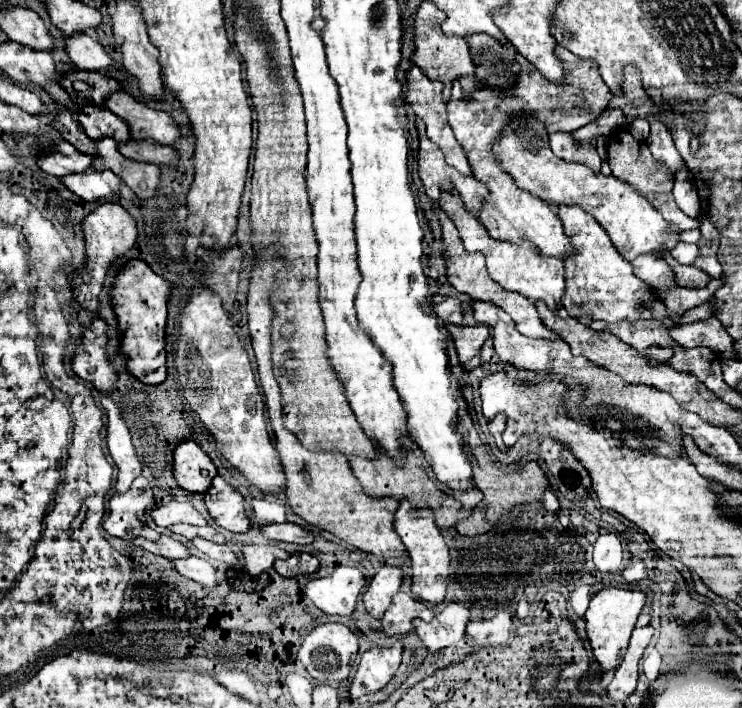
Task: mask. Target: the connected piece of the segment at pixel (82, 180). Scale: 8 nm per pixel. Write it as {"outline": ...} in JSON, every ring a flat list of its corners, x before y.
{"outline":[[83,172,83,174,69,174,63,176,61,182,81,196,85,202,97,202,97,200,107,200,109,196,117,196,121,188,121,178,115,176,113,172]]}

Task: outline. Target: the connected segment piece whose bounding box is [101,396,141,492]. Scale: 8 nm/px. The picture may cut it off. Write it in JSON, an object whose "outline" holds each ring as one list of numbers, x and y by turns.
{"outline":[[103,396,101,404,107,408,107,448,119,470,115,488,117,492,127,492,131,482,141,476,141,462,137,458,131,432,121,416,119,406,109,396]]}

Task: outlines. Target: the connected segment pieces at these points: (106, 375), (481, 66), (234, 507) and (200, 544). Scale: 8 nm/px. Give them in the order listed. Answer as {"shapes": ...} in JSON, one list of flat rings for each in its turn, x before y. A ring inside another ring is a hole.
{"shapes":[[[95,318,93,324,83,332,83,342,73,358,73,372,93,384,101,394,111,394,117,384,117,370,107,358,107,324]],[[473,34,465,40,471,48,477,76,485,80,489,88,507,88,515,82,521,68,515,62,513,46,501,46,487,34]],[[221,476,213,478,211,488,205,494,205,506,215,518,217,526,231,532,247,532,249,518,245,514,245,498]],[[193,538,193,544,197,546,197,550,201,550,203,554,207,554,213,560,221,560,221,562,227,562,227,564,239,562,235,552,227,544,215,544,215,542,209,542,205,538]]]}

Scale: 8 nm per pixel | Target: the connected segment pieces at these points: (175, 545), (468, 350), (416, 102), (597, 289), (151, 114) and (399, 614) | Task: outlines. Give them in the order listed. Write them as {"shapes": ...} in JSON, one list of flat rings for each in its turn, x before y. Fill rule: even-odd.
{"shapes":[[[161,536,159,540,147,540,147,538,135,538,133,540,135,546,141,546,153,554,165,556,169,560,177,560,177,558,185,558,189,554,189,548,185,544,181,544,179,540,175,540,173,536]],[[447,324,447,330,451,332,453,340,455,340,455,348,459,354,459,360,465,364,469,362,473,356,479,354,481,346,485,344,485,340,491,336,489,328,483,324,477,326,455,326,455,324]],[[413,66,407,74,407,80,409,80,409,88,407,88,407,102,413,106,417,118,421,118,427,126,427,136,431,142,435,142,441,150,443,150,443,156,445,156,445,162,453,168,457,168,461,174,467,174,467,176,473,176,471,172,471,164,467,160,467,156,463,154,463,148,461,144,455,140,455,134,447,122,447,110,445,110,445,104,441,100,441,90,443,90,443,82,437,82,437,80,429,80,417,66]],[[559,206,557,214,563,220,565,234,573,240,573,246,577,250,573,258,565,260,567,292,563,298,563,308,569,312,569,316,573,316,585,326,589,326,593,320,633,322,639,318,669,318,667,306,655,296,653,288,649,288,647,282,635,276,633,264,617,252,607,232,597,224,597,220,591,214,583,212,579,206],[577,276,581,276,581,284,577,282],[569,302,575,308,569,308]],[[127,92,109,96,105,104,113,114,127,120,133,140,151,140,161,146,173,146,181,138,181,128,167,112,147,108]],[[397,592,393,596,393,602,391,602,389,610,381,618,383,632,387,636,407,634,415,628,413,618,423,618,423,620,429,622,433,616,435,616,435,612,431,608,427,608,421,600,405,594,405,592]]]}

